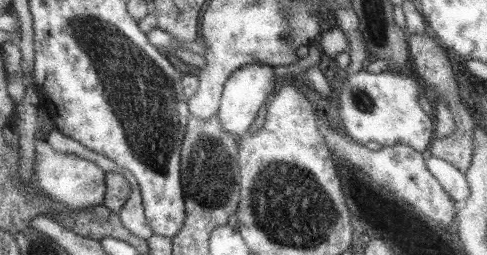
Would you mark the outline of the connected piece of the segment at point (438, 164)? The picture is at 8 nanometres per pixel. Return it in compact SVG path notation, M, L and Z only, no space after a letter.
M436 156L426 159L425 164L454 202L459 205L466 202L470 197L471 189L465 173Z

